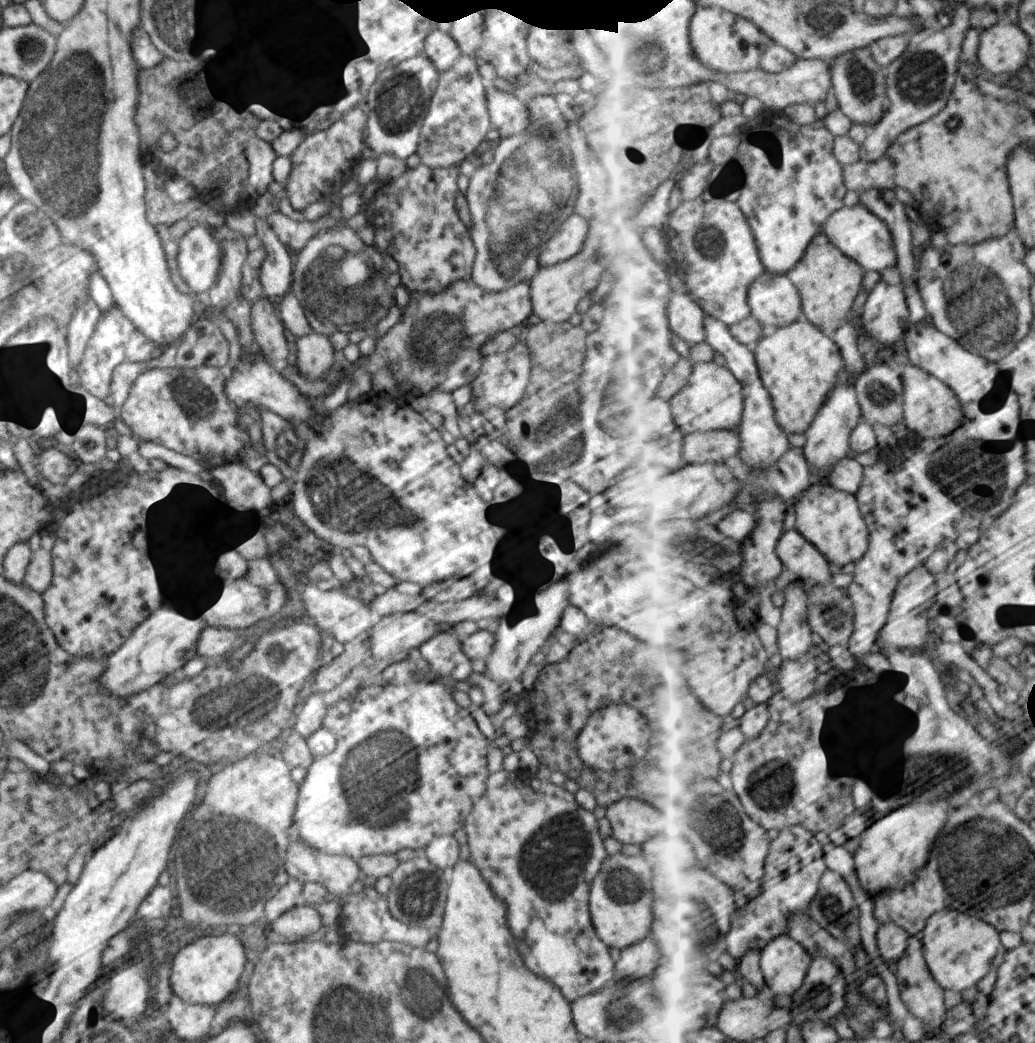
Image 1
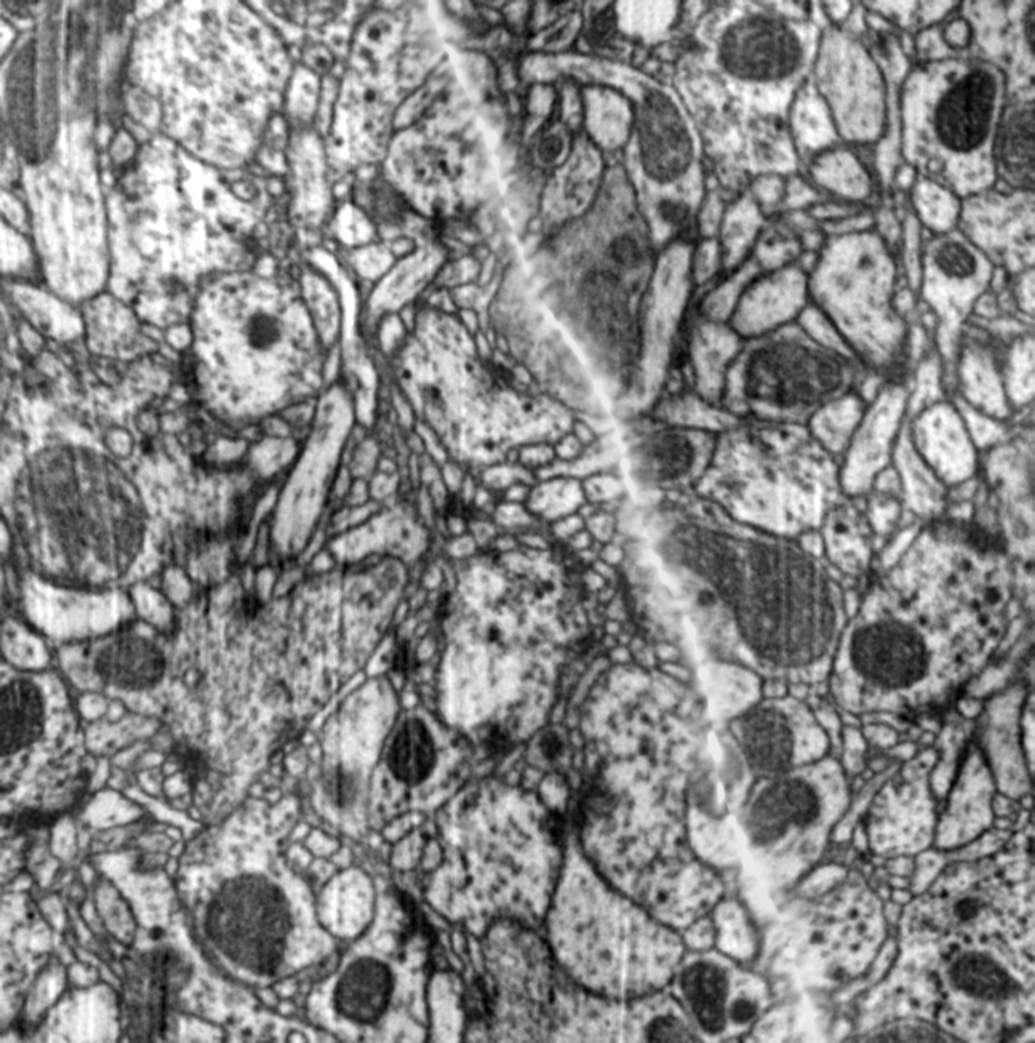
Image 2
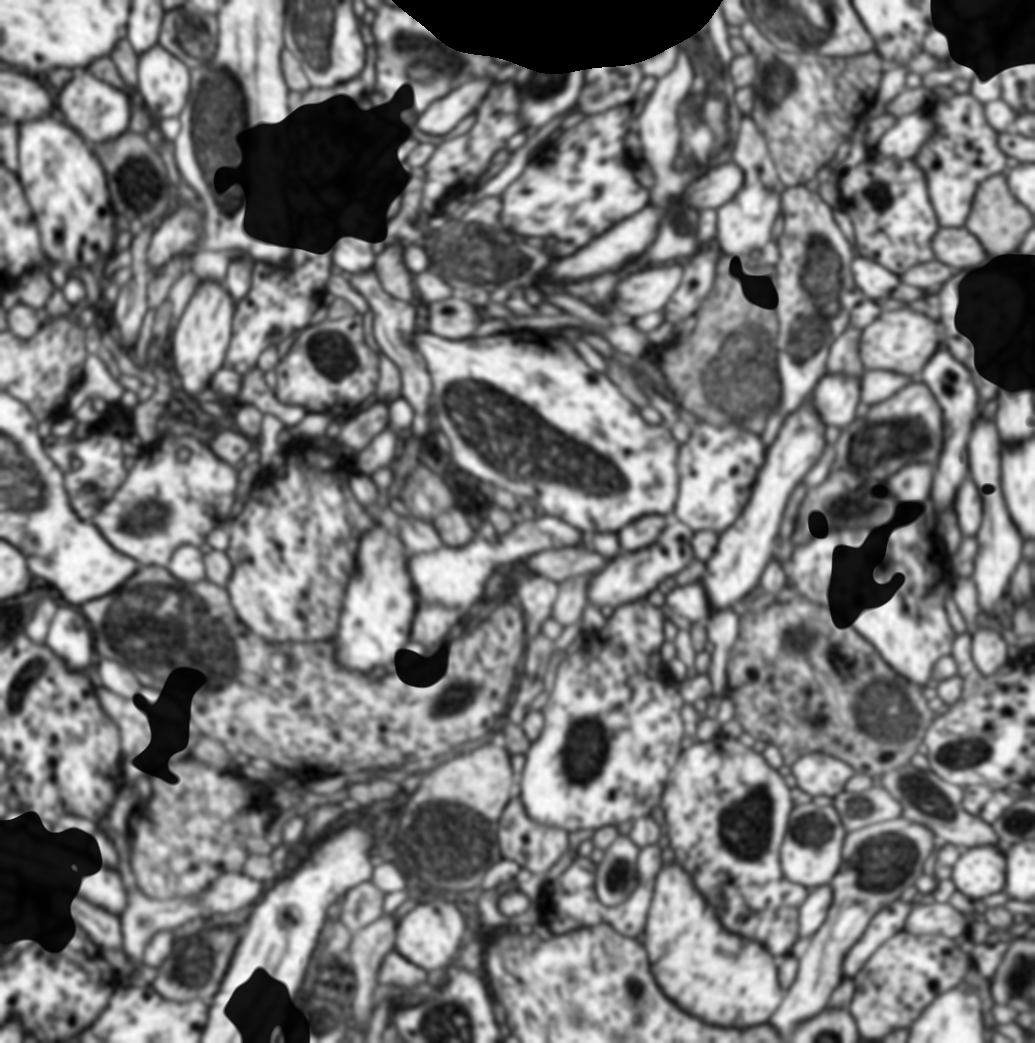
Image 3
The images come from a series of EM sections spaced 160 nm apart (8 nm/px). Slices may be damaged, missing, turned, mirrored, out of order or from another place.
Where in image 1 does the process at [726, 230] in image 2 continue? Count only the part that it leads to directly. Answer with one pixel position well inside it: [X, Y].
[688, 322]

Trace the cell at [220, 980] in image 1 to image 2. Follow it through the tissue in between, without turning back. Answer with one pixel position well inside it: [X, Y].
[346, 906]

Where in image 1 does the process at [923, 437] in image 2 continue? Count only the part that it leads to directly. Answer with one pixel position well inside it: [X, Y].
[831, 520]

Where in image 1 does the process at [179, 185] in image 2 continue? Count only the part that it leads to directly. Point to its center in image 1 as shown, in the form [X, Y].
[116, 340]

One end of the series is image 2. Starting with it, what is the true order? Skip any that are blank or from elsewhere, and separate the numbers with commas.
2, 3, 1

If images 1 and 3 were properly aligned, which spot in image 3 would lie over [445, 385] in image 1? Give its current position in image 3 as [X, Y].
[604, 326]

